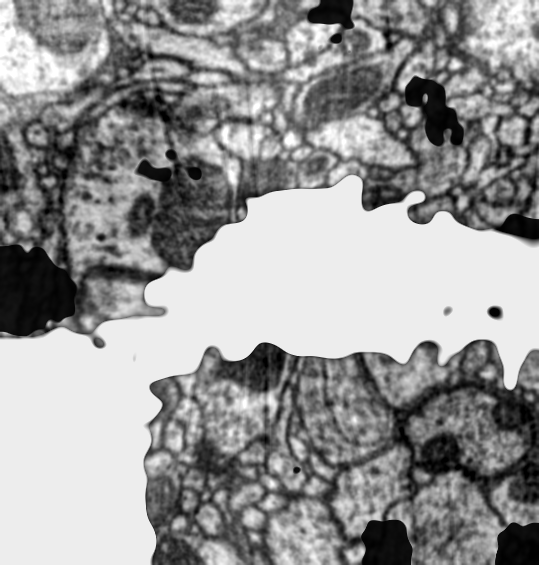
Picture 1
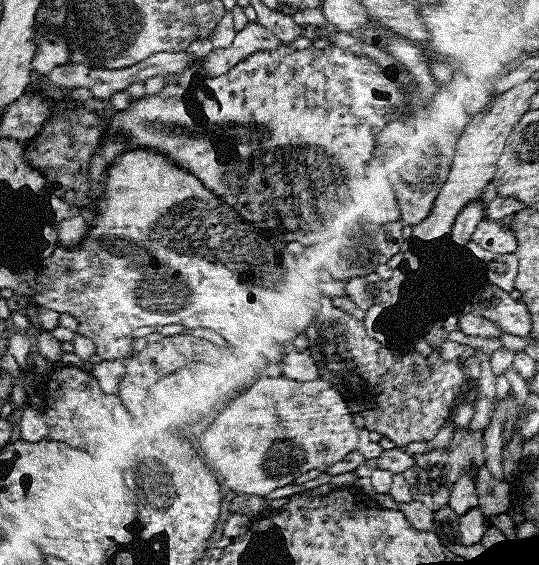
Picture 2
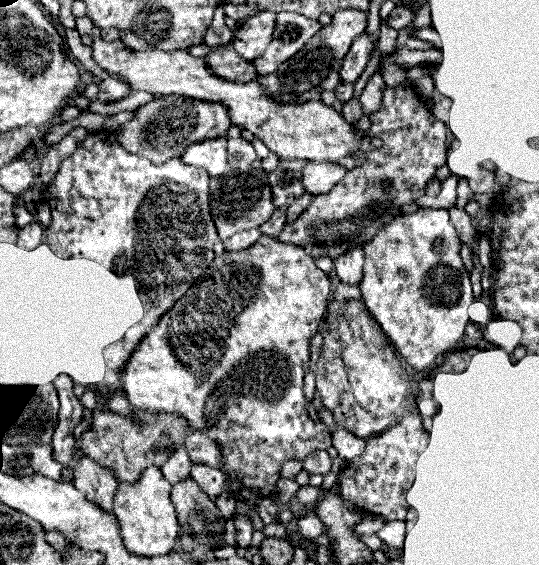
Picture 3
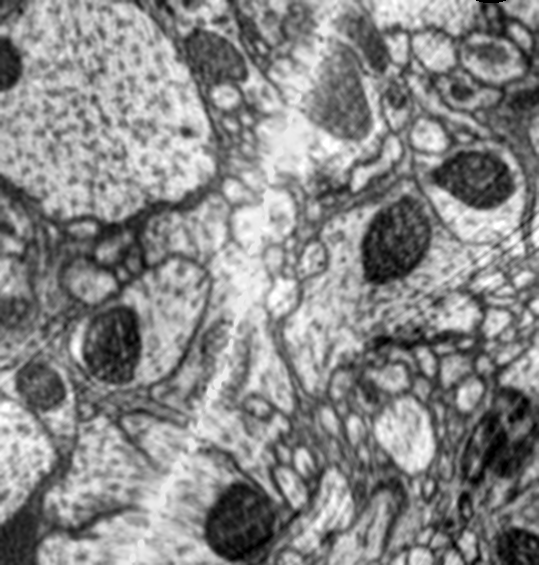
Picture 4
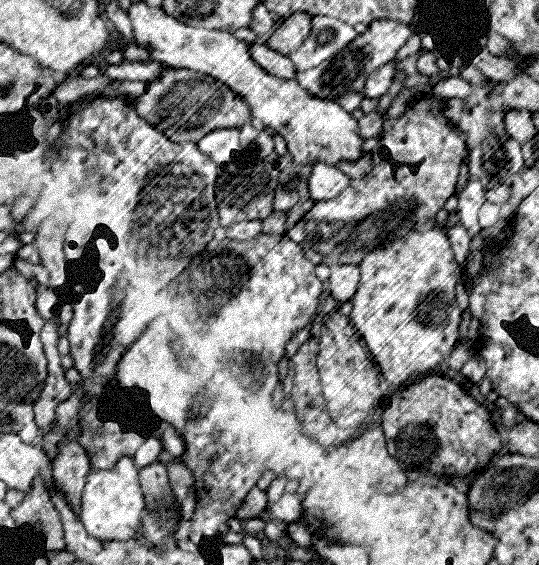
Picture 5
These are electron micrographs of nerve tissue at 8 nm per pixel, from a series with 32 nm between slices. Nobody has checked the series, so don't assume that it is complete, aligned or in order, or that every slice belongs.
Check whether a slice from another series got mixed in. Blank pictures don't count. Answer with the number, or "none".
4

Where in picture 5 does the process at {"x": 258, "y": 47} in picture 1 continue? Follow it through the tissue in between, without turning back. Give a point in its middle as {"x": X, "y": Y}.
{"x": 280, "y": 66}

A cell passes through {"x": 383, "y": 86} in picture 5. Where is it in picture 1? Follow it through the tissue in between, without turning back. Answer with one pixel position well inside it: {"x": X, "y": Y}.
{"x": 420, "y": 66}

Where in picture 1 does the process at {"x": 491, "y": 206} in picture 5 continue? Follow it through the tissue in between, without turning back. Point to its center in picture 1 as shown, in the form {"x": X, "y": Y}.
{"x": 495, "y": 215}

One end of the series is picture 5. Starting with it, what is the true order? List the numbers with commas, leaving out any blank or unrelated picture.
5, 2, 3, 1

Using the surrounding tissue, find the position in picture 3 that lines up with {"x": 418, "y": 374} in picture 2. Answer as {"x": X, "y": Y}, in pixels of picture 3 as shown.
{"x": 382, "y": 138}

